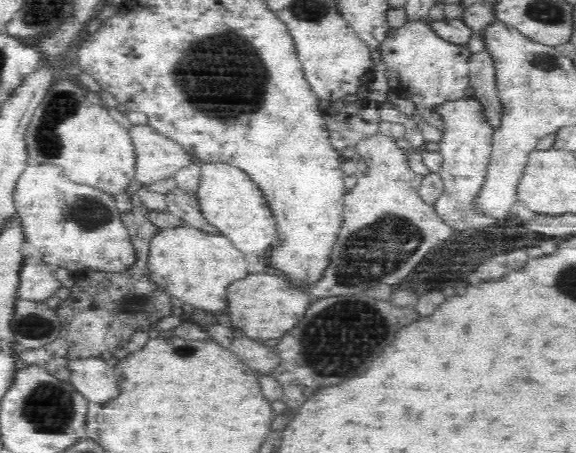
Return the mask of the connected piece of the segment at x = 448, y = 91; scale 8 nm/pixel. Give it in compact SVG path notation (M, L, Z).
M410 21L398 29L389 29L386 39L379 47L381 60L386 67L398 73L396 93L414 103L422 123L437 129L444 129L443 121L431 109L448 100L455 100L471 92L468 80L467 57L471 50L467 45L456 45L438 38L426 21Z

